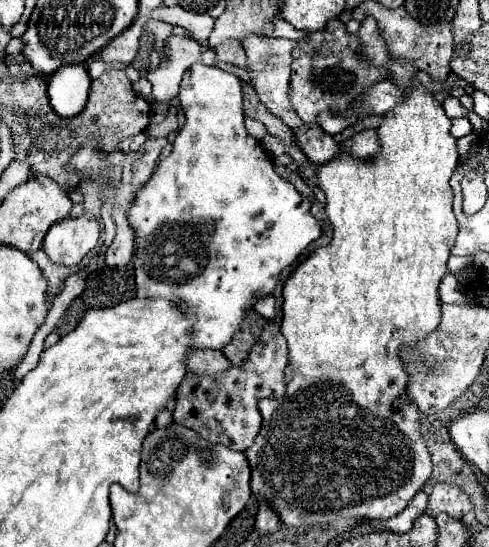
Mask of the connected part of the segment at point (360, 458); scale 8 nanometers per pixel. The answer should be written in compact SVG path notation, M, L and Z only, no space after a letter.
M366 17L366 21L362 21L362 27L356 31L356 37L360 39L360 49L356 51L356 57L360 57L360 61L368 61L368 65L372 67L382 67L388 71L386 79L390 79L392 83L396 83L396 87L402 91L402 103L398 103L394 109L390 109L384 115L384 121L378 125L376 129L376 137L380 143L380 155L372 157L372 159L360 159L354 157L348 151L340 151L336 155L336 159L330 159L324 165L316 167L316 185L322 189L322 193L326 195L326 215L332 221L334 227L334 237L330 241L328 247L320 247L316 251L312 251L294 271L292 275L286 279L284 289L282 289L282 297L284 297L284 305L282 305L282 323L280 323L280 331L288 341L288 367L286 367L286 395L280 399L260 399L258 407L264 419L262 431L258 433L258 437L254 439L254 445L246 451L246 457L250 461L250 469L252 469L252 493L264 497L280 515L280 519L286 525L292 527L308 527L308 525L330 525L334 519L340 517L362 517L362 519L390 519L398 513L402 513L408 503L414 499L423 487L425 482L430 478L432 473L432 461L430 461L430 453L424 445L424 439L420 435L420 413L414 405L406 405L402 411L392 411L392 403L406 391L406 371L404 365L398 357L398 349L400 345L414 345L420 337L426 337L432 329L438 327L440 323L440 299L438 299L438 285L442 281L442 277L448 273L448 255L450 255L450 247L456 241L458 235L458 221L454 217L452 211L452 189L450 189L450 177L454 173L454 169L458 167L460 161L460 153L458 153L458 145L456 139L450 135L450 119L444 113L444 107L440 101L436 101L434 93L428 93L428 89L424 89L424 85L416 85L414 77L418 73L418 69L410 63L410 61L396 61L394 57L390 57L388 53L388 45L384 41L384 37L380 37L380 29L376 25L374 17Z

